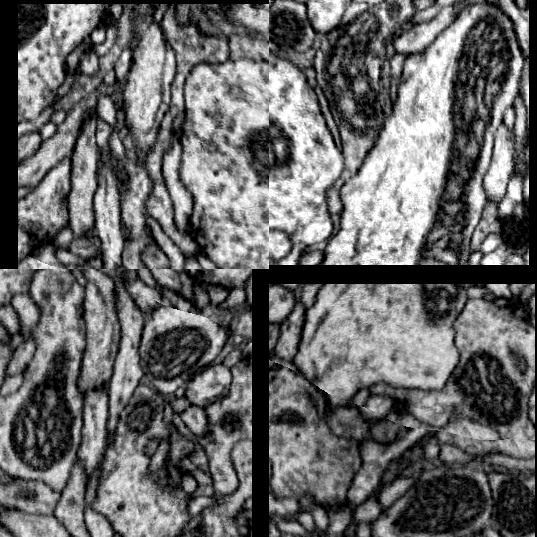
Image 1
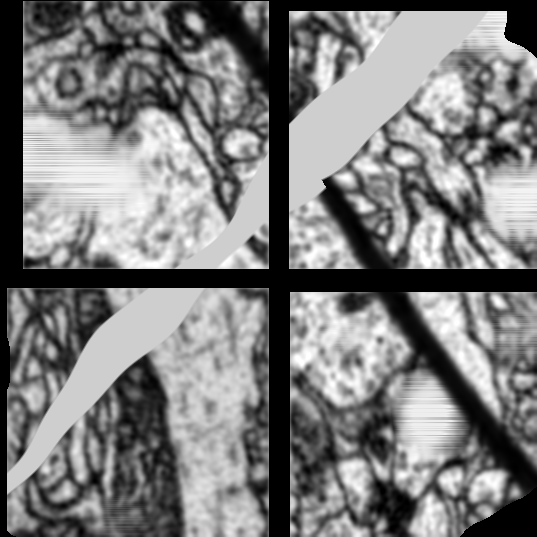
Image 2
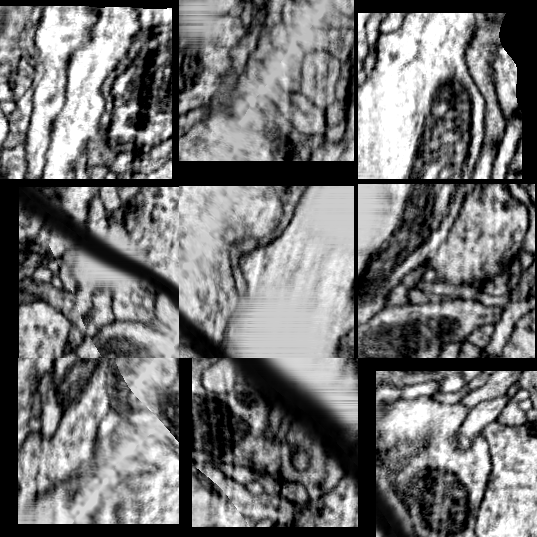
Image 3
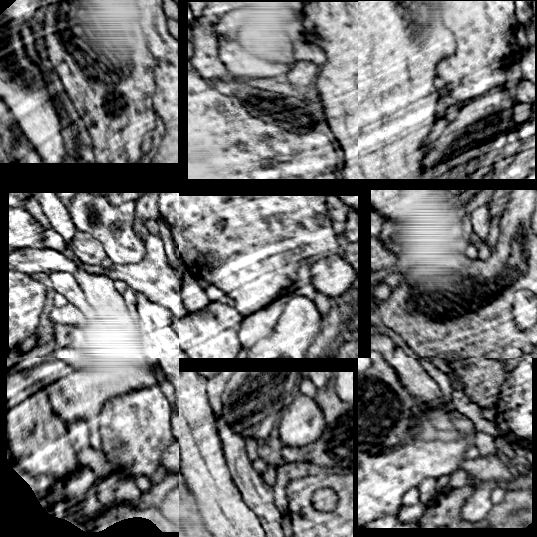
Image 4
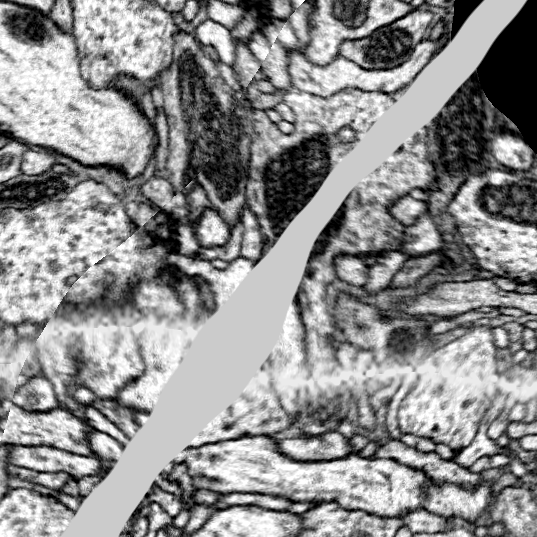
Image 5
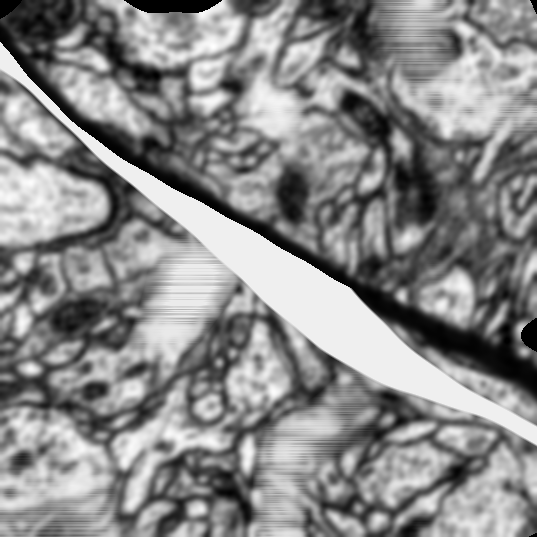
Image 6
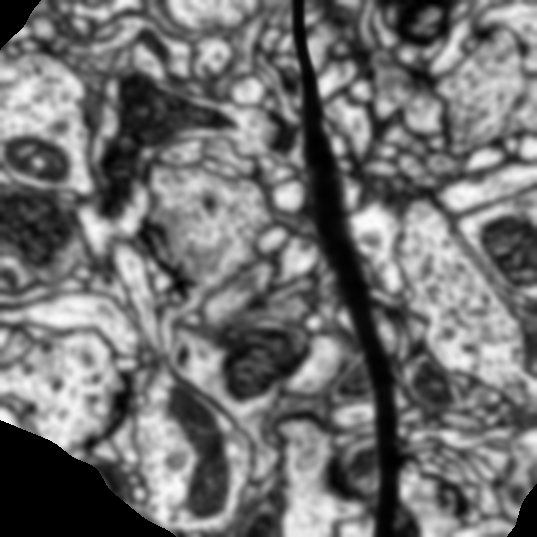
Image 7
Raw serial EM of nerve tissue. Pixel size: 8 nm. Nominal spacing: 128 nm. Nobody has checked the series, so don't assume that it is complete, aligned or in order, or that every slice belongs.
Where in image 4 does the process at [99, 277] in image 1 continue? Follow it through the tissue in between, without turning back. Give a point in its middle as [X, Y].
[74, 393]

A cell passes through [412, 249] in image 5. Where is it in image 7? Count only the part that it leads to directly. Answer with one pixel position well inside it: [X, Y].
[186, 152]

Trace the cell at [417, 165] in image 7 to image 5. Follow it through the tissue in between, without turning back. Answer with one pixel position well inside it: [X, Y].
[40, 393]

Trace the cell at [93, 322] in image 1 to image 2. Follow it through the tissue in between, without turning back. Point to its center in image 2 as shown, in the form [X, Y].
[452, 181]

